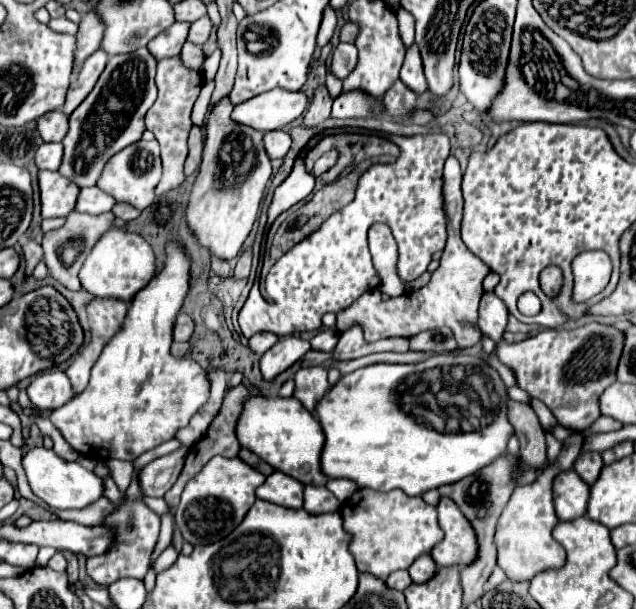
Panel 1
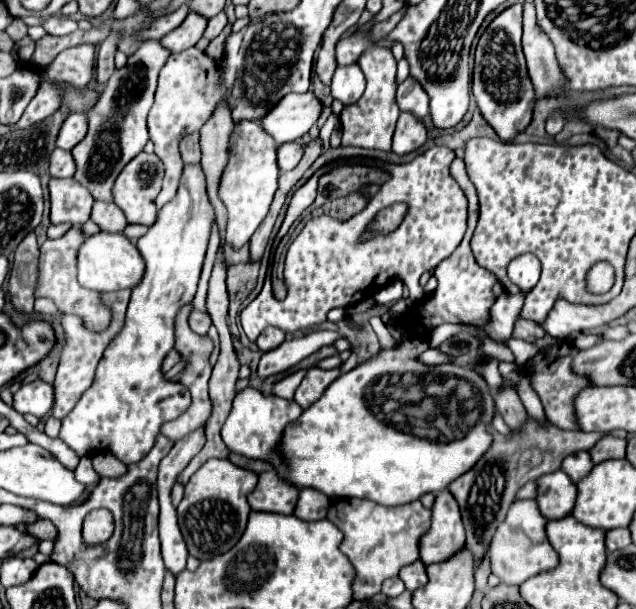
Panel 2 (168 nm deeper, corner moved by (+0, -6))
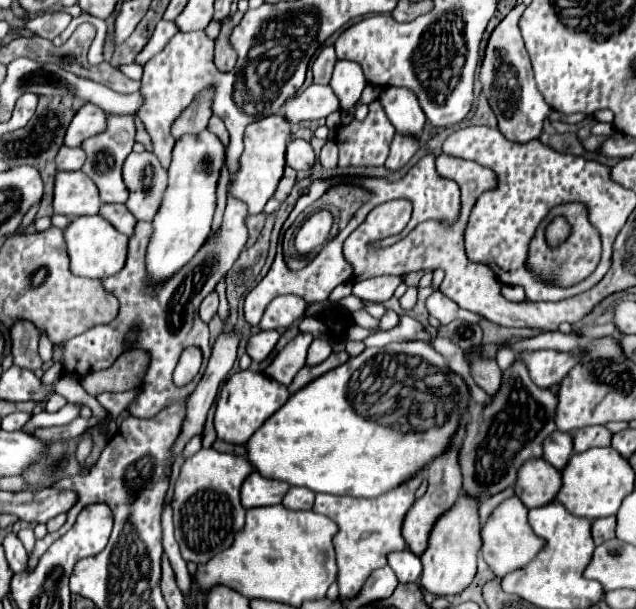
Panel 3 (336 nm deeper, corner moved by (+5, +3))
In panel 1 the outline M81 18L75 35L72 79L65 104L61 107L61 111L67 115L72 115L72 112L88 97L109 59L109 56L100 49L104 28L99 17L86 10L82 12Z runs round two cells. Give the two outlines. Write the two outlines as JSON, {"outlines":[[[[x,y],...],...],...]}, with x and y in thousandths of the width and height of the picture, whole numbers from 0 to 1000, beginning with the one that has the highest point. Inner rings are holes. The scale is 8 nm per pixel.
{"outlines":[[[[129,20],[129,33],[123,39],[123,49],[118,57],[118,85],[113,125],[119,123],[140,92],[157,80],[157,69],[162,61],[162,39],[149,21]]],[[[154,80],[134,99],[124,118],[113,125],[102,171],[96,176],[96,182],[101,182],[101,187],[113,189],[113,184],[138,159],[159,117],[167,110],[170,97],[171,92],[162,82]]]]}

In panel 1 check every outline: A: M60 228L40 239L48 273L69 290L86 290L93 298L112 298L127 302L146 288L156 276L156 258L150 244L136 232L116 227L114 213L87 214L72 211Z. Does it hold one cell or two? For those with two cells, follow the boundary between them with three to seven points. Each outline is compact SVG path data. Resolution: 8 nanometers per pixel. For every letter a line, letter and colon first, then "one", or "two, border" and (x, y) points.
A: two, border (116, 227), (109, 229), (87, 254), (78, 273), (82, 288)

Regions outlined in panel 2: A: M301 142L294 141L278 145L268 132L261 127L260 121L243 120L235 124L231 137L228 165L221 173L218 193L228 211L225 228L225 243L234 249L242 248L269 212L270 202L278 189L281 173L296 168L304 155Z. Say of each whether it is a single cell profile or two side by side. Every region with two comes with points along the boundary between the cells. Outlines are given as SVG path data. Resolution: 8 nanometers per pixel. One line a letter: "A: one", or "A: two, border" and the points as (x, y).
A: two, border (279, 145), (276, 149), (276, 163), (281, 172)

